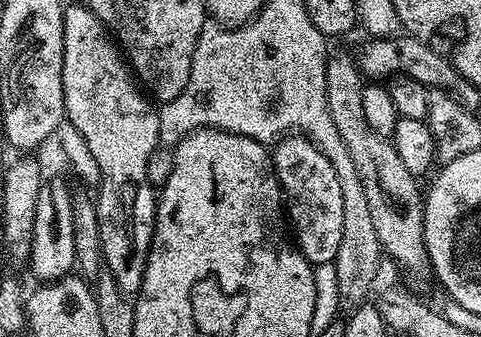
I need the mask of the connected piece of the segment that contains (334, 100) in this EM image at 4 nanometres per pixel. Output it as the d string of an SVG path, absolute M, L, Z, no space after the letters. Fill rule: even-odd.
M331 54L326 60L326 100L328 101L328 111L332 113L332 121L336 124L336 130L340 132L340 137L344 145L348 148L348 157L356 165L356 173L364 185L364 193L368 193L368 209L372 212L372 225L376 229L379 248L390 259L398 262L398 267L407 275L414 279L417 275L428 275L431 272L428 249L424 241L424 221L422 220L422 209L424 206L423 188L418 188L419 180L408 173L408 168L404 161L400 161L400 153L396 153L393 142L387 136L376 133L370 126L364 114L364 76L356 62L355 56Z

